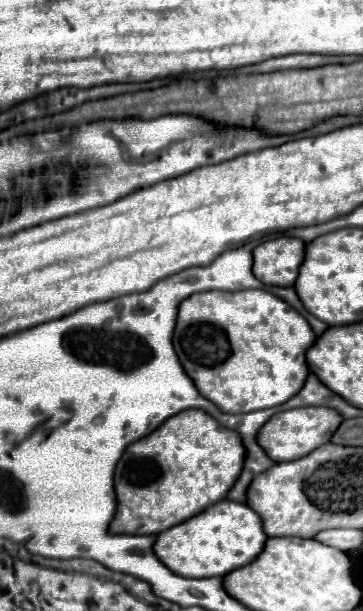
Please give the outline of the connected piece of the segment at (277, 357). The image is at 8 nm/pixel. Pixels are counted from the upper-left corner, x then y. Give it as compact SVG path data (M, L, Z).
M266 290L198 292L182 300L174 350L198 392L222 412L244 414L290 400L308 376L306 350L316 334L282 298Z

